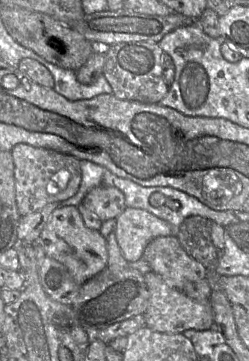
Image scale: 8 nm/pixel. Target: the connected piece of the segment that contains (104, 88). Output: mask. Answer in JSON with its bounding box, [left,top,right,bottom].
[45,62,113,101]

